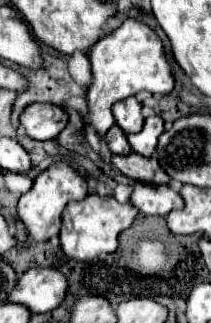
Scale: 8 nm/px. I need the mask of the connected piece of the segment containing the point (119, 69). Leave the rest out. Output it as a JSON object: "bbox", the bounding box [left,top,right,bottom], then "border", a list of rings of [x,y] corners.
{"bbox":[85,18,175,138],"border":[[[127,18],[119,28],[115,28],[111,34],[95,42],[87,56],[91,62],[91,84],[87,86],[87,94],[85,94],[85,100],[87,100],[85,122],[101,138],[115,124],[111,108],[117,100],[135,96],[141,90],[151,94],[169,94],[173,90],[175,80],[173,80],[171,66],[167,62],[161,40],[149,26],[137,20]]]}

